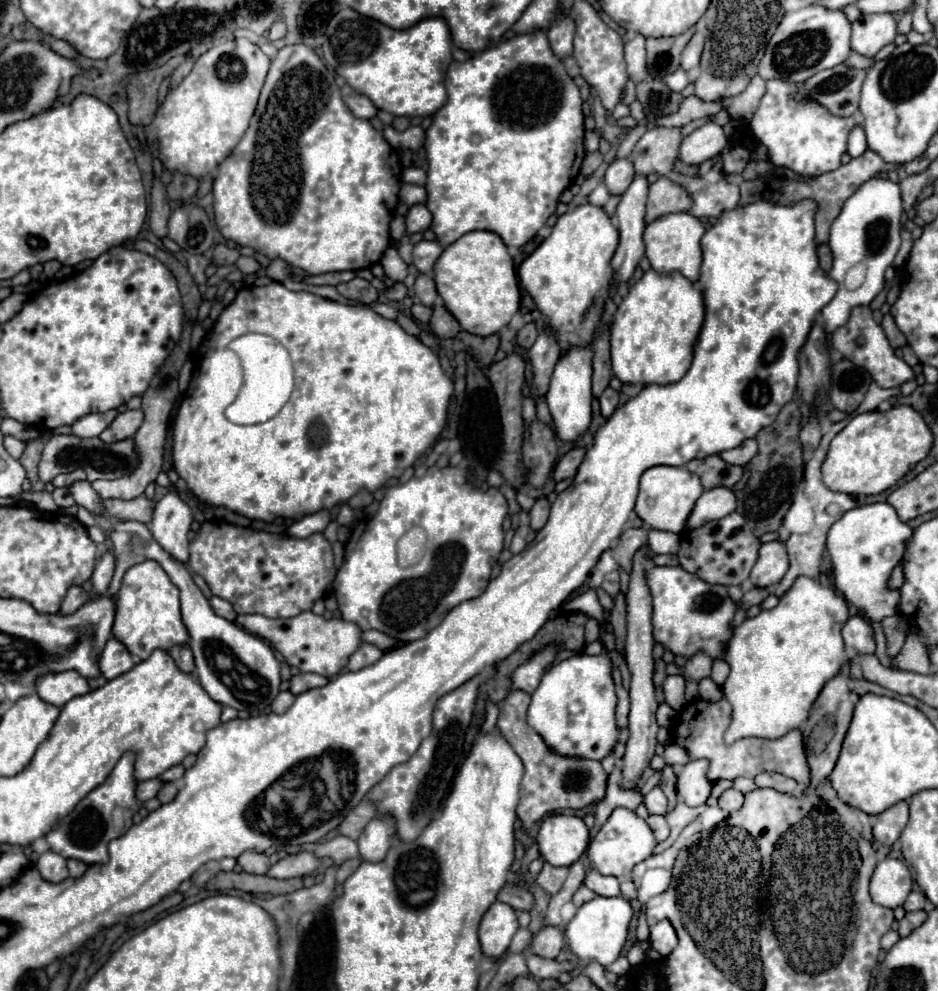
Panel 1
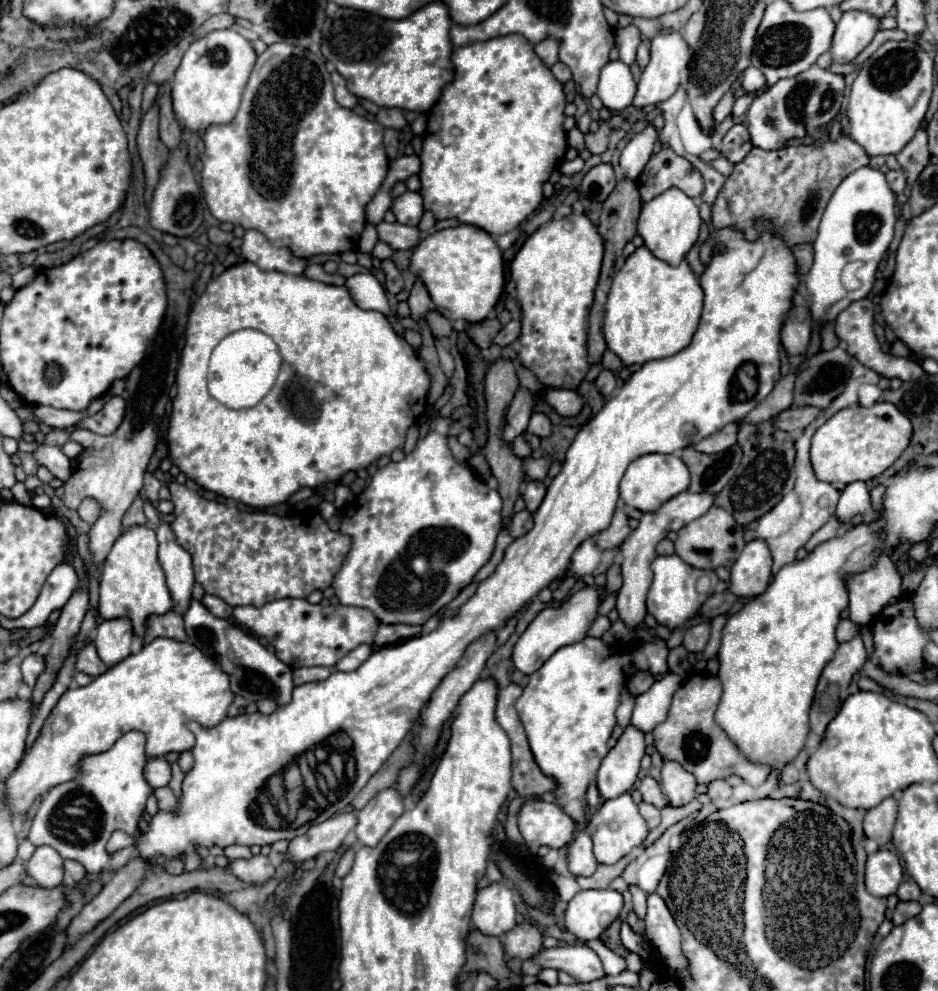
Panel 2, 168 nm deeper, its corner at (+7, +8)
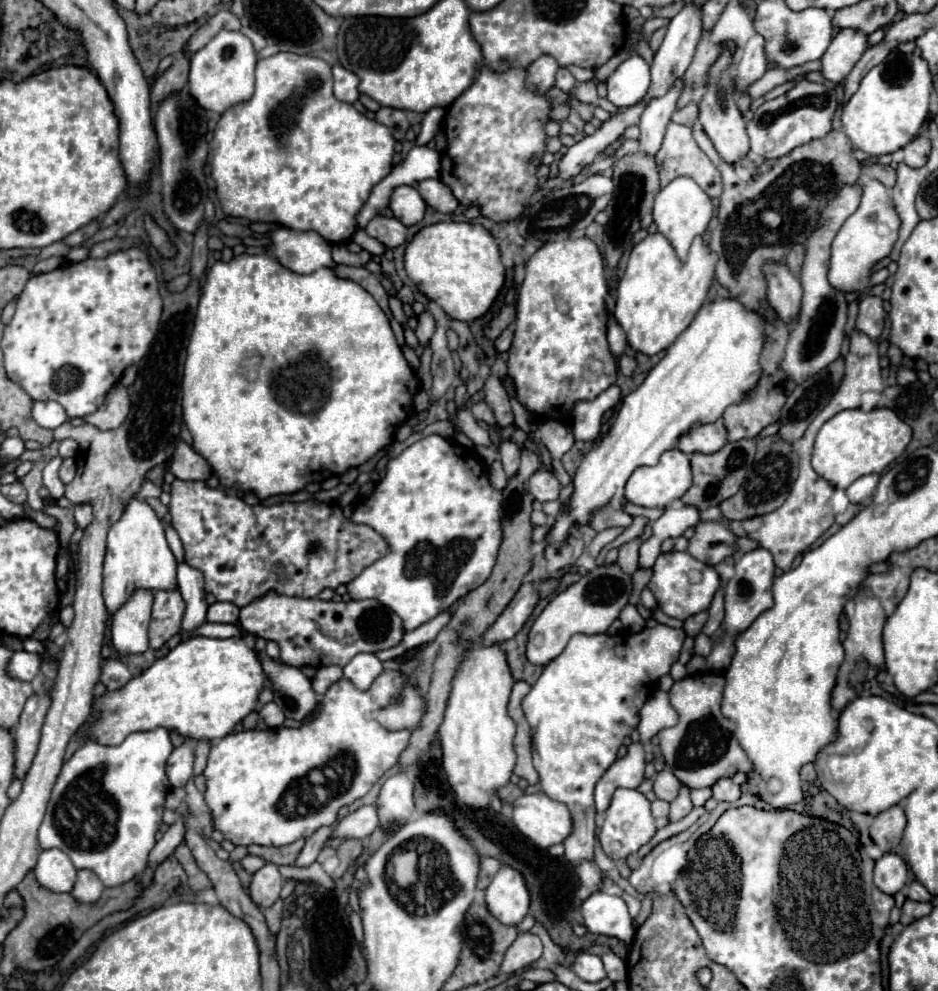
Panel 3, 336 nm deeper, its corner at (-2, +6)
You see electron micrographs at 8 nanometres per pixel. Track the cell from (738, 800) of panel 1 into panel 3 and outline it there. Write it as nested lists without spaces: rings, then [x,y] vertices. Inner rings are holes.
[[[720,778],[714,786],[712,786],[712,792],[714,792],[714,800],[728,800],[728,802],[734,802],[740,798],[740,786],[736,786],[730,778]]]

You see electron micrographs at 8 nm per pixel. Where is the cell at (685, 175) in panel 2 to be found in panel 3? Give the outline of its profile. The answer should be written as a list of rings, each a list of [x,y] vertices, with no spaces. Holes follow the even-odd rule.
[[[670,122],[668,130],[666,130],[666,138],[664,138],[664,144],[660,148],[660,152],[656,154],[656,166],[658,166],[658,172],[660,172],[660,188],[668,186],[674,178],[678,176],[688,176],[692,178],[710,198],[716,198],[720,196],[722,192],[722,180],[720,180],[720,172],[718,168],[710,162],[710,158],[696,146],[694,138],[692,138],[692,130],[688,126],[682,126],[682,124],[674,124]]]

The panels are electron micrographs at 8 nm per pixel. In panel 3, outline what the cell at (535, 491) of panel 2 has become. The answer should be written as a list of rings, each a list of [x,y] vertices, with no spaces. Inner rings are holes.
[[[538,470],[532,474],[532,478],[528,480],[528,490],[532,492],[532,496],[538,502],[548,502],[548,500],[558,500],[560,496],[560,482],[558,478],[548,472],[548,470]]]

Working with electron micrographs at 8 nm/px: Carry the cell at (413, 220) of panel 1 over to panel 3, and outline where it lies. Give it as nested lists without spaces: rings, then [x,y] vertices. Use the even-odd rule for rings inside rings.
[[[400,186],[390,198],[390,210],[394,212],[394,218],[398,218],[404,226],[414,226],[422,222],[426,204],[416,188]]]

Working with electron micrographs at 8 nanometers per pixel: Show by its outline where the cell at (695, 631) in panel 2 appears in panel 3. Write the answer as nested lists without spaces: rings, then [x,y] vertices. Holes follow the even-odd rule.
[[[722,588],[716,592],[716,596],[708,608],[708,614],[710,614],[710,618],[708,618],[702,632],[706,636],[714,636],[714,632],[722,626],[722,620],[724,620],[724,590]]]

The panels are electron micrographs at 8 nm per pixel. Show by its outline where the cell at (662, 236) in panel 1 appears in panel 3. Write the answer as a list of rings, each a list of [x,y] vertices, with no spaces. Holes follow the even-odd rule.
[[[676,178],[666,188],[662,188],[654,202],[654,222],[658,232],[662,232],[674,246],[678,258],[686,262],[688,248],[696,236],[702,236],[712,218],[712,200],[702,192],[702,188],[692,178]]]

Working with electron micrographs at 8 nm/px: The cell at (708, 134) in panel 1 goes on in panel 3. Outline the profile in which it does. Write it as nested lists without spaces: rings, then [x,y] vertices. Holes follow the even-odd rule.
[[[754,34],[746,48],[742,50],[740,62],[738,62],[738,74],[736,74],[736,96],[742,96],[748,92],[750,84],[754,84],[762,74],[766,72],[766,56],[764,56],[764,38],[760,34]]]

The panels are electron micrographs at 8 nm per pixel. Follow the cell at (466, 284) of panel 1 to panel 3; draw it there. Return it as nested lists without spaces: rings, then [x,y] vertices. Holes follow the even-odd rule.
[[[440,222],[422,228],[406,246],[404,266],[410,280],[450,318],[472,322],[484,316],[504,286],[504,264],[494,236],[472,222]]]

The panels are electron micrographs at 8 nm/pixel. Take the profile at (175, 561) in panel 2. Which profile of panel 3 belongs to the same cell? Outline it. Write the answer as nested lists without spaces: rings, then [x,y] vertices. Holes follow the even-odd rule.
[[[188,562],[178,564],[178,590],[186,602],[186,612],[182,620],[182,638],[190,638],[190,632],[206,622],[206,592],[204,574],[192,568]]]

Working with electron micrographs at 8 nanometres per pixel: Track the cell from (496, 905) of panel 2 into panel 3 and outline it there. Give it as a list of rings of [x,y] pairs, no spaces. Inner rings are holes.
[[[502,866],[486,888],[488,912],[506,926],[518,926],[528,914],[530,894],[522,874],[510,866]]]

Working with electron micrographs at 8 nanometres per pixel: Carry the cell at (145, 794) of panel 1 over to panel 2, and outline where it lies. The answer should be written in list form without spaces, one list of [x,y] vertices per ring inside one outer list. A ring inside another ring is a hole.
[[[151,758],[145,768],[145,778],[153,788],[163,788],[171,780],[171,764],[165,758]]]

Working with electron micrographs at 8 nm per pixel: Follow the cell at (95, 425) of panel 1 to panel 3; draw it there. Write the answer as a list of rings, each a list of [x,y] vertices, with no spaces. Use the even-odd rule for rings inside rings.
[[[34,402],[32,406],[32,418],[42,426],[42,428],[58,428],[68,420],[66,410],[58,402]]]

